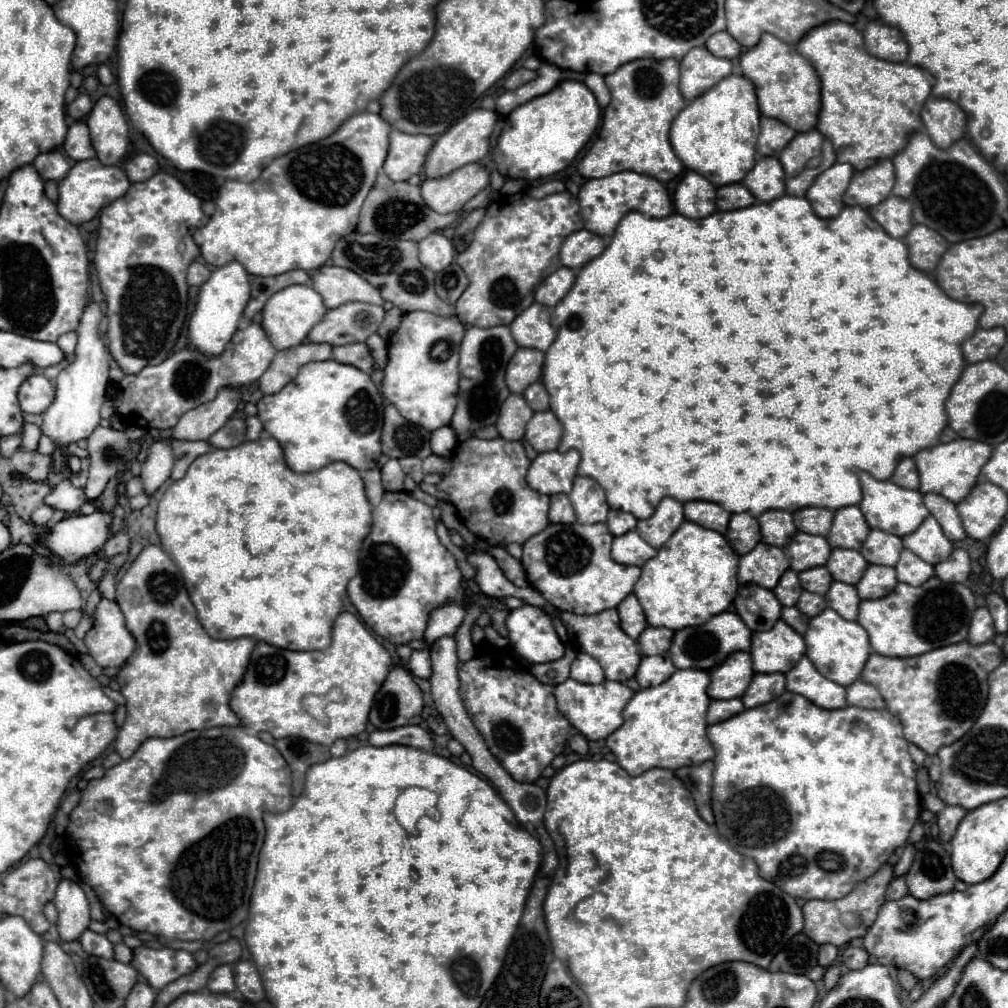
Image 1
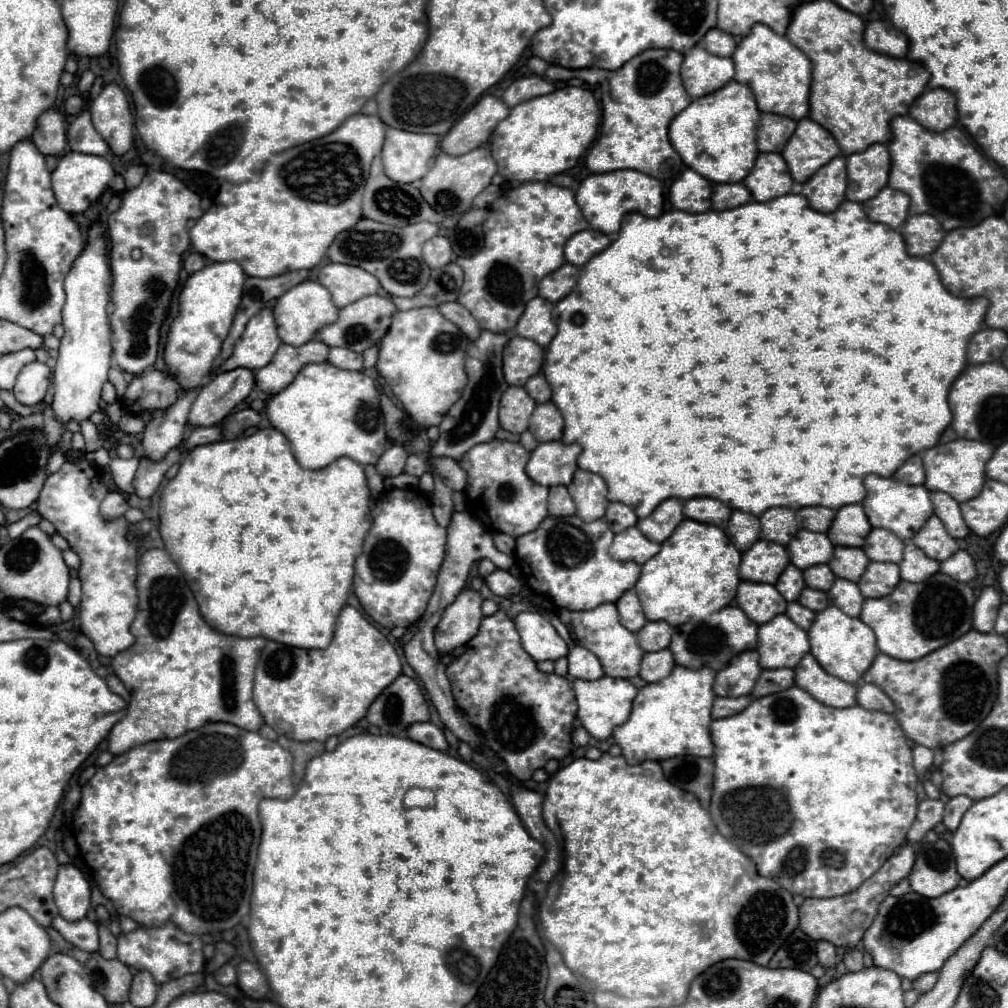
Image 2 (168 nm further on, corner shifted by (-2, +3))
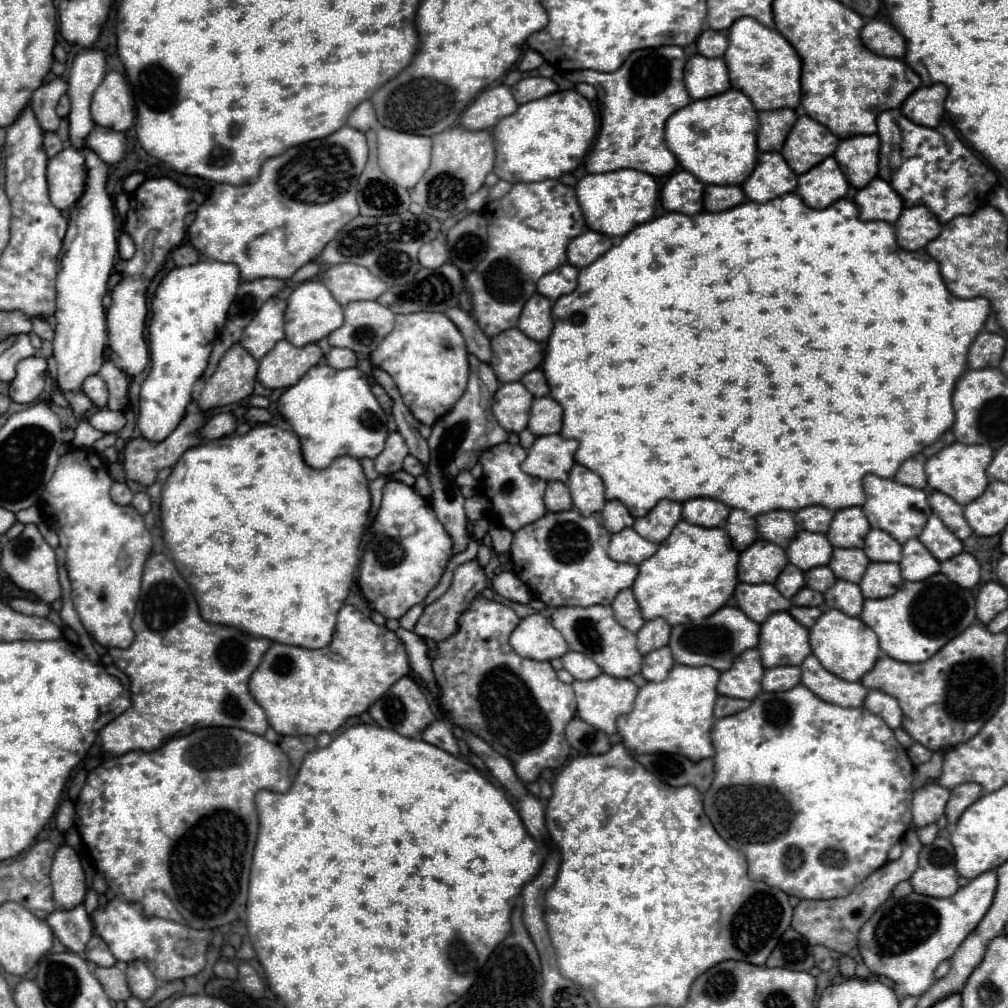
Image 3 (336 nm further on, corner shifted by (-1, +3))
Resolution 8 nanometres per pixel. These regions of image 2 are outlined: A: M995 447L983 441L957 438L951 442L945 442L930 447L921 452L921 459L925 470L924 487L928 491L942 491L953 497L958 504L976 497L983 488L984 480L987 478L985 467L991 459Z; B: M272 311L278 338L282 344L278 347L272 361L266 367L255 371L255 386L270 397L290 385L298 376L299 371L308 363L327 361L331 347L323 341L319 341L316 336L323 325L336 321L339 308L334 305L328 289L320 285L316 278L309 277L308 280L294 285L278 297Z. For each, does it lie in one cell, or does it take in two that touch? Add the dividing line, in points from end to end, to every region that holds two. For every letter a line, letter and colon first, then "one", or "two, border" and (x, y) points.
A: one
B: two, border (315, 337), (298, 345), (282, 344)

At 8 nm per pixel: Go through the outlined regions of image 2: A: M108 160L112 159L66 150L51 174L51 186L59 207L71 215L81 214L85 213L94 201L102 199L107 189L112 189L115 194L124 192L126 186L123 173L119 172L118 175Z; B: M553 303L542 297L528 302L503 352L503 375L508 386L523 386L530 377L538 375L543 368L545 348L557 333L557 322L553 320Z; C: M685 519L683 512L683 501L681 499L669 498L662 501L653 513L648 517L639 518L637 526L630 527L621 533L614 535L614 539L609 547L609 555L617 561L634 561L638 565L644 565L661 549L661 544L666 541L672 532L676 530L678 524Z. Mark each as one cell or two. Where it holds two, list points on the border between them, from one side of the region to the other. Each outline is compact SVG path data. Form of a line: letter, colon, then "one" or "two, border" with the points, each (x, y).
A: one
B: two, border (513, 333), (530, 338), (544, 348)
C: two, border (637, 525), (637, 528), (645, 536), (661, 543)

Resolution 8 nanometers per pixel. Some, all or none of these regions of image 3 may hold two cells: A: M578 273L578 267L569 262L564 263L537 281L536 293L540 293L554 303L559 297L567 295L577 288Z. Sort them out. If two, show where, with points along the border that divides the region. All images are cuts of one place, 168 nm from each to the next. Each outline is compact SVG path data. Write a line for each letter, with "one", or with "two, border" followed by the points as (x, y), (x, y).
A: one

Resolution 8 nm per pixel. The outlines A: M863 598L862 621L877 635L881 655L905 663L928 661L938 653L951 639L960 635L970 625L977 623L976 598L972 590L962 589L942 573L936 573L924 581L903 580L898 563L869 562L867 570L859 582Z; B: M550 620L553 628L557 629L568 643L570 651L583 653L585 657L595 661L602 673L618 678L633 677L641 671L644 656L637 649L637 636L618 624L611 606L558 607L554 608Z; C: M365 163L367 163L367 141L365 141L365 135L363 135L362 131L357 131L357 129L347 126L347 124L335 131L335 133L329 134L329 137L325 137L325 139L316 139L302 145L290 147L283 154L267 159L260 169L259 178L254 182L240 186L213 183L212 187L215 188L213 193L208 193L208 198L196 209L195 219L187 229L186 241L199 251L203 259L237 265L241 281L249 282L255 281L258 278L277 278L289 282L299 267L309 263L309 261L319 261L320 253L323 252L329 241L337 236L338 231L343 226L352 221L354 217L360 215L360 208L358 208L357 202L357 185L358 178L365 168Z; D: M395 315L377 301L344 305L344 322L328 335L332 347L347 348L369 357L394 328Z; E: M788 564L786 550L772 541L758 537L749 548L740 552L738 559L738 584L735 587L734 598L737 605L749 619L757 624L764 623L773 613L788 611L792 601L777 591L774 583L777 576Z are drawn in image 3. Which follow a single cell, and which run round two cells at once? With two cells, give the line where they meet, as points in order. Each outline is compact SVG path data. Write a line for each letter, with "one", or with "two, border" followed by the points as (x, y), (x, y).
A: two, border (904, 580), (892, 594), (866, 600)
B: one
C: one
D: one
E: two, border (738, 582), (769, 582), (773, 584)

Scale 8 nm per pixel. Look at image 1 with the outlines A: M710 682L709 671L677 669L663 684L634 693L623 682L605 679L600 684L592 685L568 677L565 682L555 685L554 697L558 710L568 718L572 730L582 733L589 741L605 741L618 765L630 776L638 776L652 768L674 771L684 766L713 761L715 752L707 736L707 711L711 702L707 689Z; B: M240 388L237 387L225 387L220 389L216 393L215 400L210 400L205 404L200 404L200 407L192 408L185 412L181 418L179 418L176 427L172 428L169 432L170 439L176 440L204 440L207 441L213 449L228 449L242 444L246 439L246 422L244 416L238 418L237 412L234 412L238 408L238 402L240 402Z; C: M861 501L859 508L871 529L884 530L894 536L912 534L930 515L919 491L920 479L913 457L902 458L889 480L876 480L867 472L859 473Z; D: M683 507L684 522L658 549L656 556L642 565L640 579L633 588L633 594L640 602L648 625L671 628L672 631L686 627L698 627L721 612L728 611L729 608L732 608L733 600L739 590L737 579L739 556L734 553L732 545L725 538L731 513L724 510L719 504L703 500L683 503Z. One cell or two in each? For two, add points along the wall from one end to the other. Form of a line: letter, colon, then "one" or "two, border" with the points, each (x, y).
A: two, border (635, 693), (623, 708), (623, 721), (605, 740)
B: two, border (236, 415), (231, 416), (206, 440)
C: two, border (889, 480), (902, 487), (918, 489)
D: two, border (685, 520), (688, 519), (724, 535)

